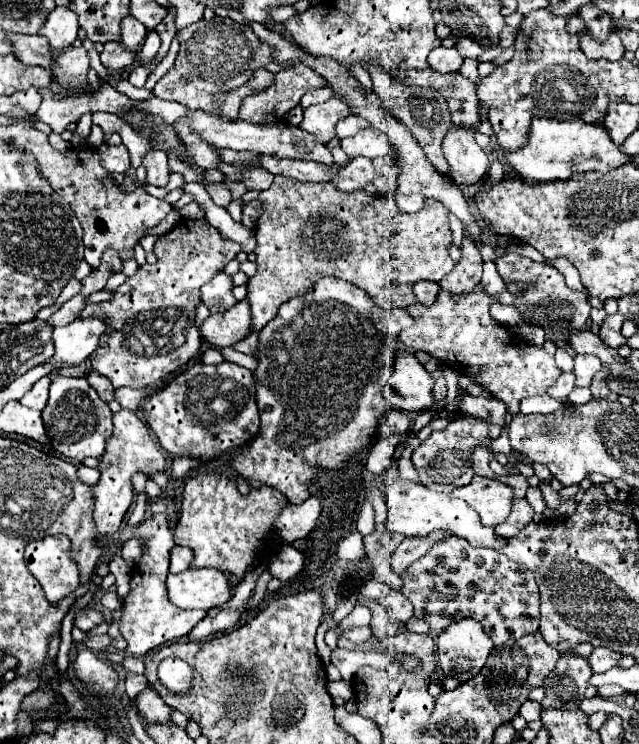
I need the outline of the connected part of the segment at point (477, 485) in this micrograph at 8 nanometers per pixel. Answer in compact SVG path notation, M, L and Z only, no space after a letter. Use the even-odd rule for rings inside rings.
M474 476L474 482L456 490L456 496L478 512L484 526L498 526L510 514L514 492L498 480Z

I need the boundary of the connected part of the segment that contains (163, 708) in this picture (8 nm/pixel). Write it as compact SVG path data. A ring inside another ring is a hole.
M146 688L138 694L136 706L142 712L142 716L146 718L146 722L162 724L162 722L170 720L170 706L166 706L166 702L152 688Z

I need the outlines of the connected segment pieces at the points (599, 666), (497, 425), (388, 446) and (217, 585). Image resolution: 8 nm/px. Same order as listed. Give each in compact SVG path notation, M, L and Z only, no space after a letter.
M594 648L592 656L590 656L590 664L592 664L594 672L600 674L600 672L608 672L610 668L616 668L620 658L622 658L622 654L614 652L610 648Z
M464 396L462 404L460 404L462 414L468 416L478 416L478 418L486 418L486 422L490 424L490 436L496 438L500 434L500 430L504 428L504 416L506 416L506 408L500 400L496 398L474 398L474 396Z
M384 436L378 438L366 456L366 470L372 474L384 474L390 466L392 454L396 452L396 446L400 444L400 436Z
M200 568L182 574L168 574L168 596L178 608L210 610L230 600L230 584L224 572Z

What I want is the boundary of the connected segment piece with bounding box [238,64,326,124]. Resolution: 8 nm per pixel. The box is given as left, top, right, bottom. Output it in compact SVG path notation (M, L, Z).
M302 64L280 70L274 86L254 98L244 100L238 120L254 124L280 124L284 122L284 114L292 110L306 92L322 86L326 86L326 80Z

